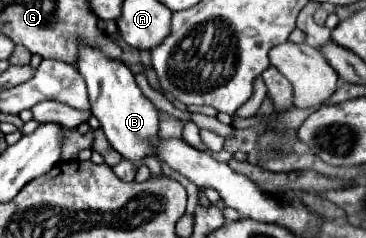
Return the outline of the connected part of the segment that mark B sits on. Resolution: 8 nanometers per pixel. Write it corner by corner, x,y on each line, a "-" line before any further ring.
80,42
78,46
76,68
80,76
86,80
92,114
100,120
100,128
104,130
108,142
126,160
132,160
136,166
140,166
138,160
142,160
148,154
154,154
150,140
158,136
158,110
142,94
132,70
122,60
112,60
104,54
104,50
84,42

